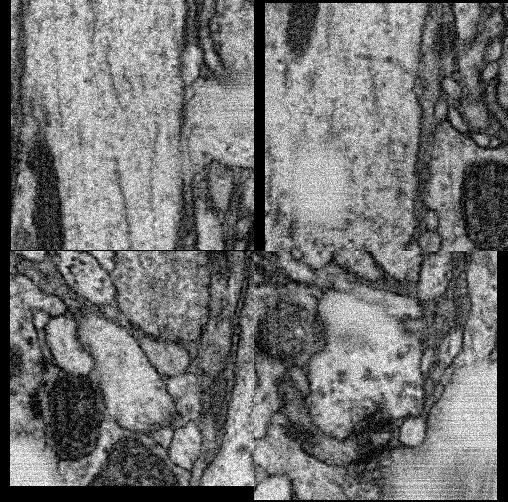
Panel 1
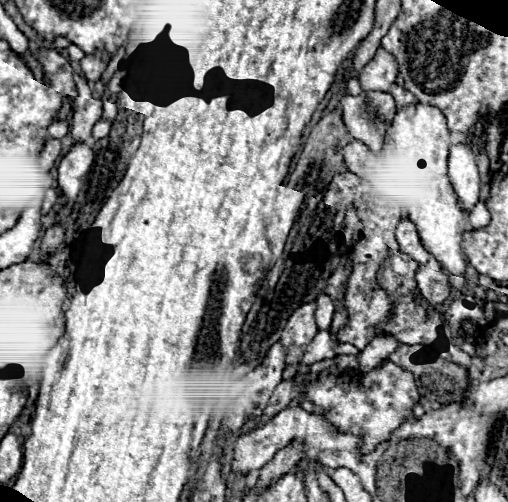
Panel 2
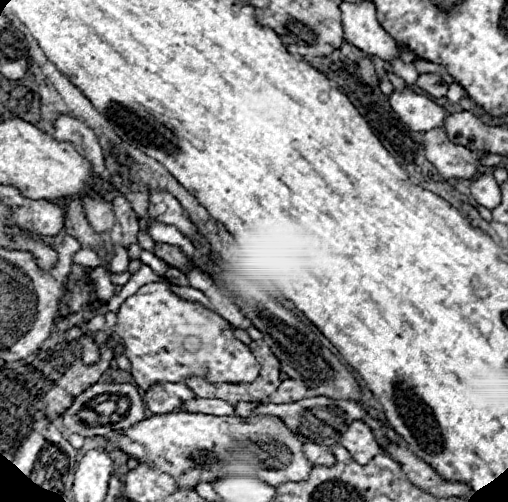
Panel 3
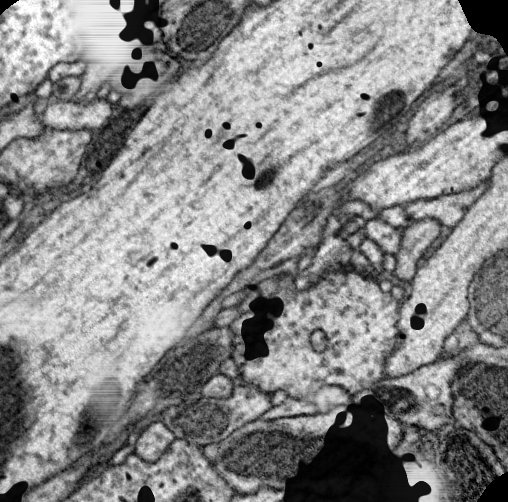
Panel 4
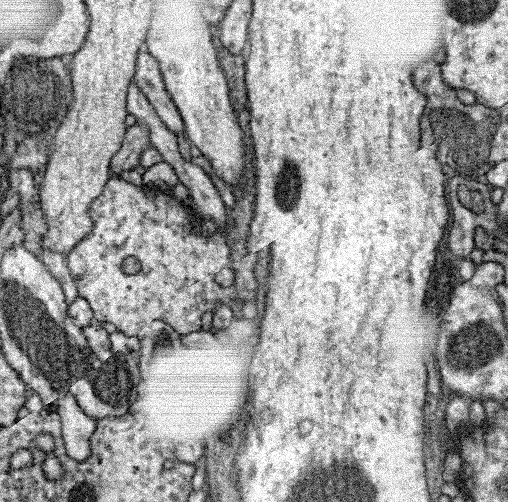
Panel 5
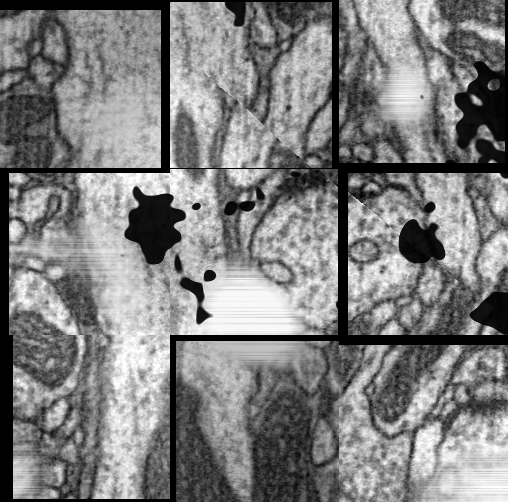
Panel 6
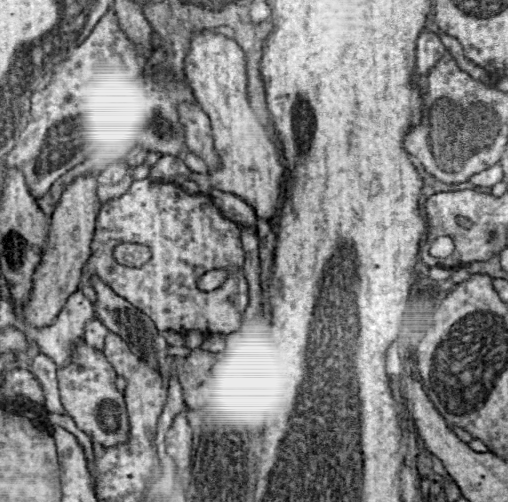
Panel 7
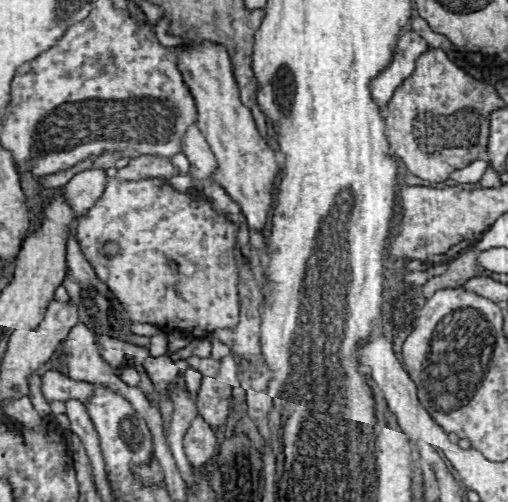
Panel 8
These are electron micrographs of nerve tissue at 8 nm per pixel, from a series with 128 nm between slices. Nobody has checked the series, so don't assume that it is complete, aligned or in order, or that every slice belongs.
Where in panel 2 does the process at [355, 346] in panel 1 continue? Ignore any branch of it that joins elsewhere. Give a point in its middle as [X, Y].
[373, 405]

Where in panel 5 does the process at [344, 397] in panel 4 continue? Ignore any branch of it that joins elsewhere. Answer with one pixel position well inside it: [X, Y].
[81, 313]

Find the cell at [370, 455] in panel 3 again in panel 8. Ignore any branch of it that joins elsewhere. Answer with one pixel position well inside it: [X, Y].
[200, 441]

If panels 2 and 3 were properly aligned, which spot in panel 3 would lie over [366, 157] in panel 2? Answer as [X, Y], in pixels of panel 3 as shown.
[288, 400]

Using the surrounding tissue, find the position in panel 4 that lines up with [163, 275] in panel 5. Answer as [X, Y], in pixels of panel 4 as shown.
[293, 321]

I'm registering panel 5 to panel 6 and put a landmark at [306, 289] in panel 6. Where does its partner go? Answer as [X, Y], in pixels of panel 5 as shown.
[198, 290]

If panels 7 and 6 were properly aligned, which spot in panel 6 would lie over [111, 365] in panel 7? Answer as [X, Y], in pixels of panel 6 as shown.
[382, 366]

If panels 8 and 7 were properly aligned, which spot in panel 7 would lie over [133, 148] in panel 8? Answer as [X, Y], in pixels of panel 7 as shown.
[149, 152]

